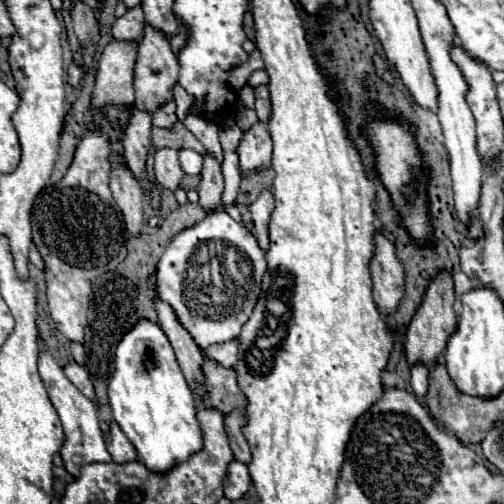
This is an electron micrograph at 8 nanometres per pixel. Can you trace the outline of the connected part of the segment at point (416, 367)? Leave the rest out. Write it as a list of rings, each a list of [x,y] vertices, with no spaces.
[[[417,362],[411,366],[411,388],[419,400],[423,400],[427,392],[427,374],[429,370],[423,362]]]

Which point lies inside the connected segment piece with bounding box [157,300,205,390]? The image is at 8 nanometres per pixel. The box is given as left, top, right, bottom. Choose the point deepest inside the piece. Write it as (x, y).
(189, 357)

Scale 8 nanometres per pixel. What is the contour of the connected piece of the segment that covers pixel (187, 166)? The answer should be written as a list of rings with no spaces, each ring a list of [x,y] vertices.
[[[179,150],[179,164],[189,176],[199,176],[203,172],[203,156],[195,150]]]

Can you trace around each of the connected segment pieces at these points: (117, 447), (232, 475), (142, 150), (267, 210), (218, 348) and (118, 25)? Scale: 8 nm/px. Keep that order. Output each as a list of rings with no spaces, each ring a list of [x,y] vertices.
[[[111,422],[111,430],[105,436],[105,444],[107,444],[107,452],[111,454],[113,462],[129,462],[129,460],[137,458],[135,446],[131,446],[131,442],[123,434],[123,430],[119,430],[117,422]]]
[[[233,460],[229,464],[229,476],[227,476],[227,486],[225,486],[227,498],[229,500],[239,500],[247,492],[249,482],[251,482],[251,478],[249,478],[247,466],[243,462]]]
[[[137,106],[131,108],[131,120],[125,128],[125,158],[137,180],[145,184],[147,178],[147,152],[149,152],[151,116]]]
[[[271,192],[259,194],[259,198],[253,204],[243,208],[243,226],[257,238],[261,250],[269,248],[267,226],[269,226],[269,218],[271,218],[273,208],[275,208],[275,200],[273,200]]]
[[[237,340],[209,346],[207,350],[203,350],[203,354],[209,360],[215,360],[217,364],[221,364],[223,368],[233,368],[235,366],[235,354],[237,354]]]
[[[135,6],[131,10],[127,10],[121,18],[115,20],[113,28],[111,28],[111,36],[115,40],[125,40],[125,42],[133,42],[139,40],[143,36],[143,10],[141,6]]]

